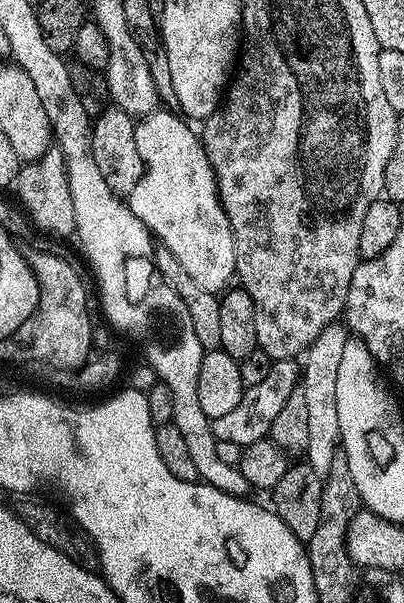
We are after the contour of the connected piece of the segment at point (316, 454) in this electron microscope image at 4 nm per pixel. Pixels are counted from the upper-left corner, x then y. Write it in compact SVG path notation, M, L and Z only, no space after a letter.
M333 324L318 332L316 339L308 345L302 355L303 373L300 375L299 385L306 396L308 427L306 461L314 468L314 472L322 476L330 468L331 460L334 459L341 443L338 424L338 367L342 361L342 351L345 350L348 341L349 331L343 325Z

